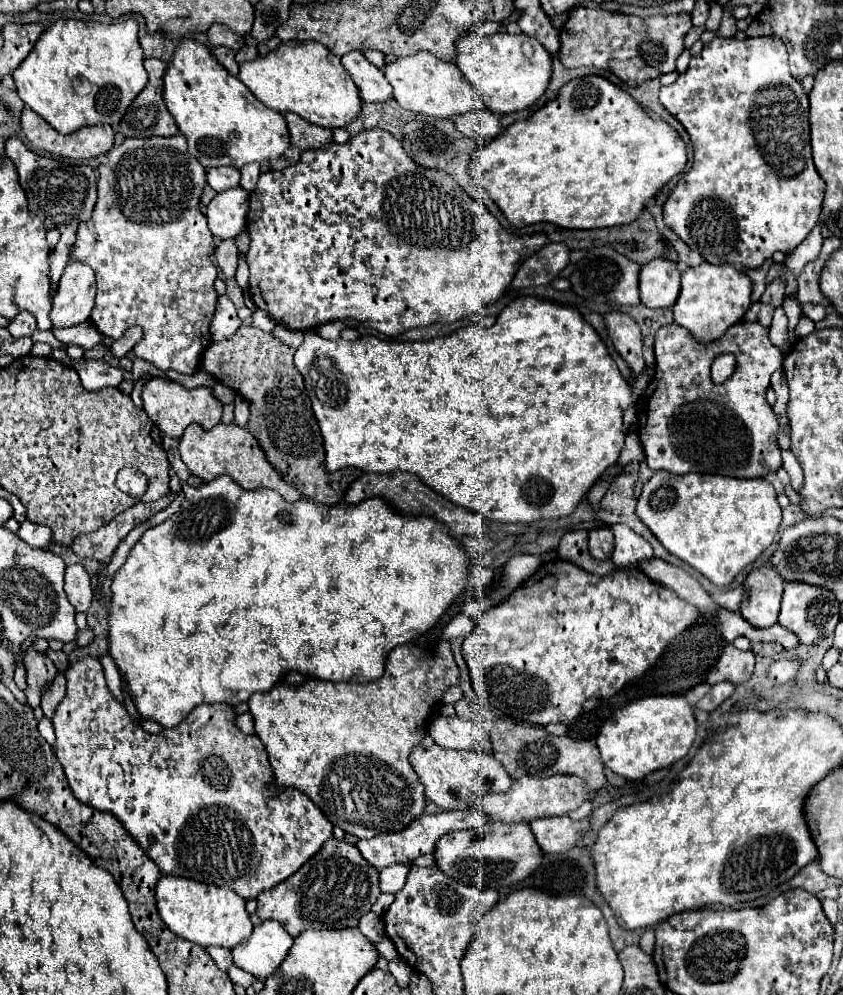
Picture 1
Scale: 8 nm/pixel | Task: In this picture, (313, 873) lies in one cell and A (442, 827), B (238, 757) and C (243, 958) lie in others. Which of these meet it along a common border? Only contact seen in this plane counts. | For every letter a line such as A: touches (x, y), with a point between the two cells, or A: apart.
A: touches (365, 858)
B: touches (297, 870)
C: touches (281, 925)

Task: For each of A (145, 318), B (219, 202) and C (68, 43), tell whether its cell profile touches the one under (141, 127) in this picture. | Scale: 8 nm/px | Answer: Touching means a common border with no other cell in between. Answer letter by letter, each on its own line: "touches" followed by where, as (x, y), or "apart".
A: touches (153, 135)
B: apart
C: touches (137, 94)

